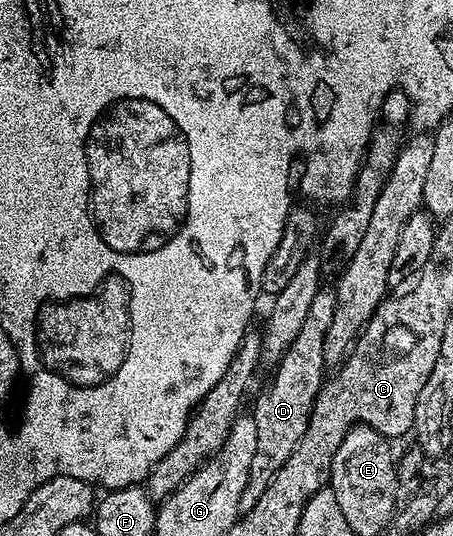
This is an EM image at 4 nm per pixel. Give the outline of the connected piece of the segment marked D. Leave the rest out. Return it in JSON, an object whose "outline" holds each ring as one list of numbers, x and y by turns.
{"outline":[[322,289,315,293,315,301,311,301,311,309,307,312,295,341,291,341,283,357,272,368,273,384,258,397,257,404,251,408,251,414,255,419,255,458,251,461,247,487,239,497,238,512,255,509,259,497,263,497,263,493,271,485,275,473,279,473,279,469,287,465,287,457,295,453,303,433,307,433,317,394,326,378,324,369,327,369,327,364,323,353,323,341,327,339,327,329,331,325,331,317,335,315,336,296,336,290,333,289]]}

